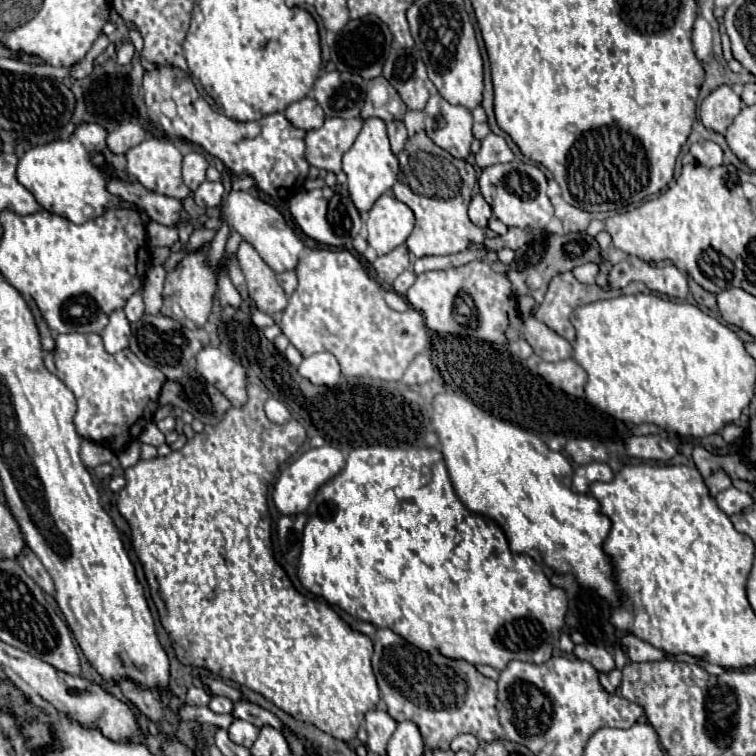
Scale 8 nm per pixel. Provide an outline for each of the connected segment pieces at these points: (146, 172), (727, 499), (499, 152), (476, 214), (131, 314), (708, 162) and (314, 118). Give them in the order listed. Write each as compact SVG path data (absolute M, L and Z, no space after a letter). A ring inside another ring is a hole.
M148 138L142 144L138 144L132 150L128 150L126 152L126 160L128 160L126 172L132 178L136 178L144 188L148 188L152 192L158 192L158 194L164 194L164 196L178 198L178 200L184 200L184 198L190 196L188 186L182 182L182 170L180 170L182 168L182 154L168 140Z
M730 486L730 488L726 488L726 490L722 490L722 492L716 494L716 504L720 506L722 512L726 512L728 516L732 516L732 514L742 512L744 508L752 506L754 498L750 494L746 494L746 492L740 492L738 488Z
M488 134L482 140L480 152L476 154L476 164L480 168L492 166L492 164L504 164L504 162L512 162L512 160L514 160L514 154L508 148L506 140L500 138L500 136L496 136L496 134Z
M476 194L470 202L470 208L468 208L468 214L470 214L470 220L476 224L476 226L482 226L486 228L488 226L488 220L492 216L492 210L490 206L484 202L484 198L480 194Z
M134 294L128 298L126 306L124 306L124 312L126 312L126 318L130 322L136 322L138 318L142 318L144 314L144 302L142 302L142 296L140 294Z
M700 140L690 146L690 154L704 166L720 166L722 164L722 148L712 140Z
M302 98L294 104L290 104L286 110L284 110L284 116L288 118L288 122L300 130L314 130L314 128L320 128L322 122L324 122L324 112L322 108L318 106L318 102L314 98Z

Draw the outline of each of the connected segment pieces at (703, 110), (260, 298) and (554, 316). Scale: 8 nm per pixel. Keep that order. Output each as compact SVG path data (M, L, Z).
M718 86L700 104L700 120L708 130L724 134L742 108L740 96L732 86Z
M240 242L236 260L246 276L248 294L256 302L258 310L266 314L274 314L286 308L286 294L282 286L278 286L274 270L260 258L260 254L248 244Z
M572 272L558 274L550 280L548 292L536 312L536 318L544 322L548 328L552 328L556 334L566 338L568 342L572 342L574 340L574 326L570 324L572 310L576 306L598 302L602 298L608 298L608 294L596 284L580 284L572 276Z

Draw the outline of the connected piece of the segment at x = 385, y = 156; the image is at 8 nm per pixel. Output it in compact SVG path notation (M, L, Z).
M380 118L364 120L362 132L358 134L354 146L344 154L342 162L344 162L344 172L348 176L350 196L360 212L368 212L374 206L374 202L378 200L378 196L388 192L394 186L394 182L398 180L398 172L400 172L398 158L390 150L386 124Z

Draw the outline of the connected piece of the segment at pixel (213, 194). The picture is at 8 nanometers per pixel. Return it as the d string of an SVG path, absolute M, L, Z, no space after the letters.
M202 182L200 188L194 192L194 200L198 206L214 208L220 206L224 200L224 186L220 182Z

